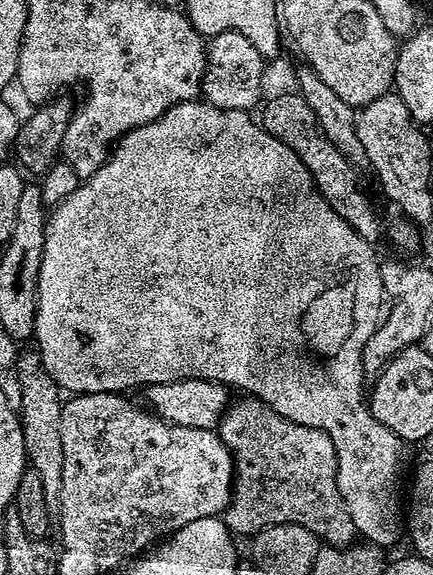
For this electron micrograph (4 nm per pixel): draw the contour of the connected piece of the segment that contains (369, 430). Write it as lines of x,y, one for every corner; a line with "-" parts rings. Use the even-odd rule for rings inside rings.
202,99
177,103
173,107
169,107
167,113
162,113
156,121
150,121
136,129
130,129
126,135
120,137
115,142
104,165
94,175
79,184
77,191
73,191
73,195
69,195
62,203
50,210
47,218
47,230
45,231
45,251
41,255
41,269
37,275
34,348
38,352
45,371
49,371
49,375
53,375
53,379
59,384
60,390
71,395
80,393
117,393
123,395
131,391
127,389
135,389
138,385
146,387
157,383
173,383
177,379
200,377
210,381
219,381
222,385
226,385
235,391
244,389
242,391
244,394
258,397
260,401
265,402
269,407
273,407
273,411
293,419
293,423
323,429
329,435
329,439
333,439
333,447
337,451
337,463
339,464
337,487
341,491
343,502
349,511
349,519
355,525
356,534
364,542
375,547
395,545
399,541
399,536
402,538
405,533
405,517
401,509
399,513
399,484
403,481
403,449
405,449
405,443
396,433
389,431
389,427
377,423
377,419
371,414
368,402
365,400
365,385
363,389
363,384
365,384
363,348
369,339
369,335
373,335
373,331
379,325
381,310
385,305
385,294
381,283
381,271
379,270
381,261
380,258
375,258
376,246
372,242
361,239
361,235
357,235
357,231
353,231
353,227
349,227
349,223
345,223
345,219
341,219
341,215
337,215
337,211
333,211
333,207
329,207
329,203
325,203
325,199
315,190
315,184
305,167
305,163
301,163
299,156
285,143
281,143
281,139
273,139
273,135
269,135
269,131
265,131
262,124
256,118
254,121
251,116
250,112
242,109
222,109
216,105
210,105

